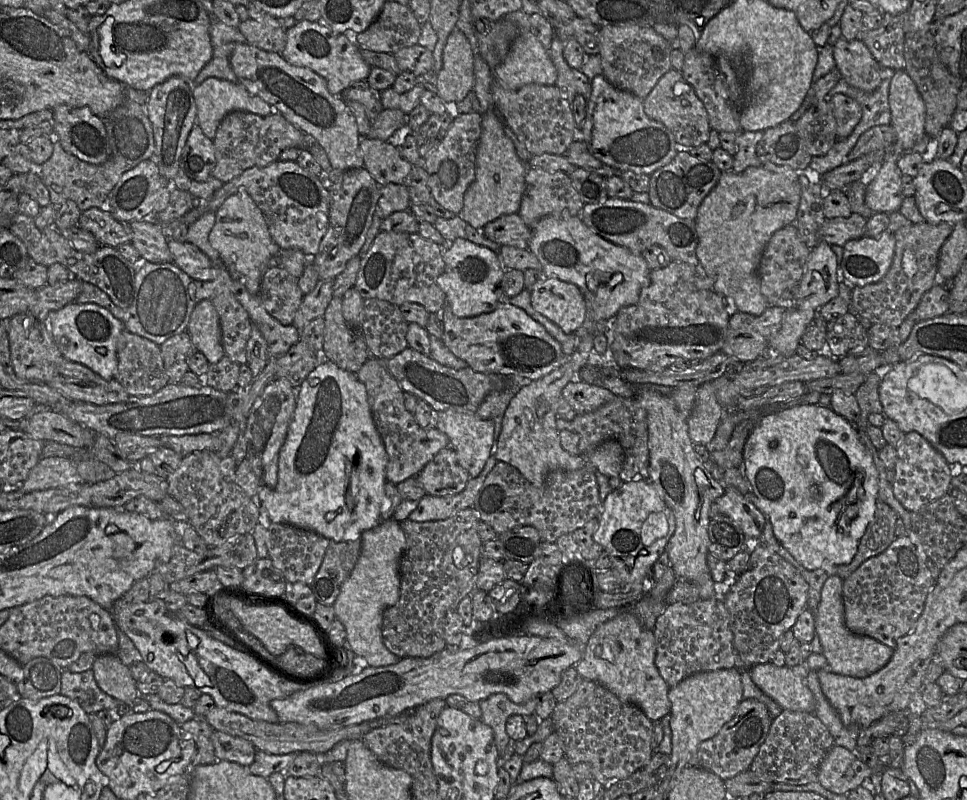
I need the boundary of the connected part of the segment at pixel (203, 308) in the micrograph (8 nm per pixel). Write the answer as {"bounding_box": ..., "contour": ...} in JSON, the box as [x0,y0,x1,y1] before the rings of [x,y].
{"bounding_box":[187,300,225,364],"contour":[[[203,300],[196,305],[187,332],[195,349],[201,352],[210,364],[217,363],[225,355],[219,317],[211,300]]]}

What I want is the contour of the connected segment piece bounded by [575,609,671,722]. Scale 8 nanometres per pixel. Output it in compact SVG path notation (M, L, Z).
M622 610L618 616L601 625L582 649L582 657L575 669L583 680L597 682L621 701L638 706L652 722L670 713L670 687L655 664L657 648L654 633L644 628L630 610Z

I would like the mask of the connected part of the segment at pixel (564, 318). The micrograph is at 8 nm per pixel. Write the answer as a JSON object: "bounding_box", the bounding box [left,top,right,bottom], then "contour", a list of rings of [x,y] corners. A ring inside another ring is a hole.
{"bounding_box":[530,277,587,333],"contour":[[[546,277],[530,290],[533,308],[559,326],[563,332],[575,333],[587,314],[586,299],[572,283]]]}

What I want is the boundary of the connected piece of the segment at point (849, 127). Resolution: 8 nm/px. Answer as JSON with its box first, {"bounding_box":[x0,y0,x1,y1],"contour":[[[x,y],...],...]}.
{"bounding_box":[829,93,862,138],"contour":[[[836,93],[829,102],[836,120],[837,138],[847,138],[860,121],[862,108],[855,99],[843,93]]]}

